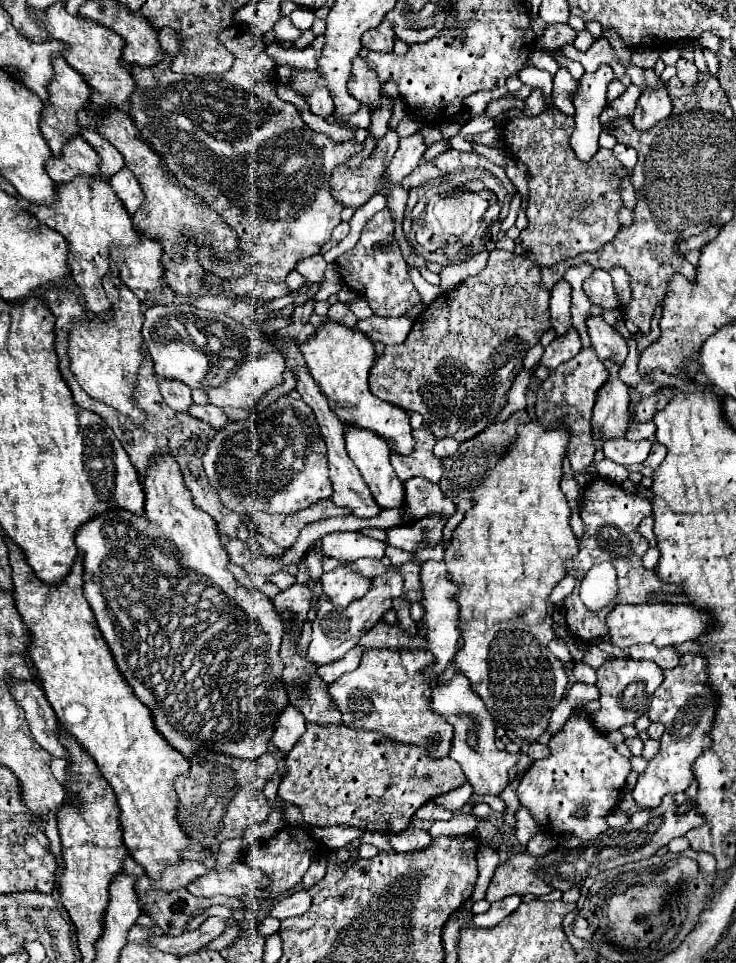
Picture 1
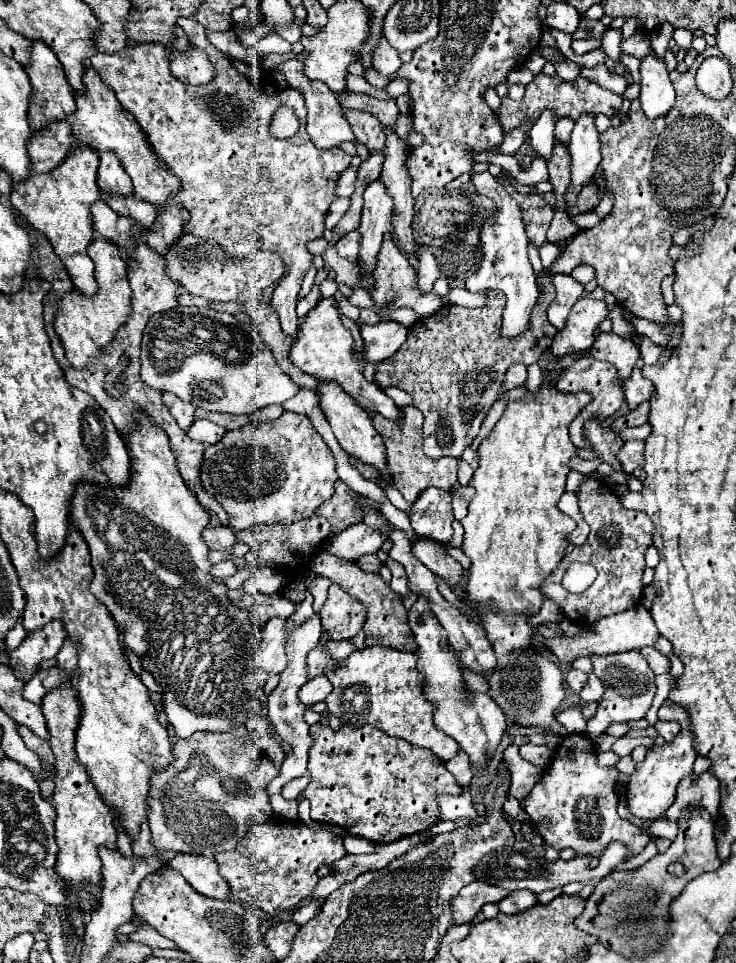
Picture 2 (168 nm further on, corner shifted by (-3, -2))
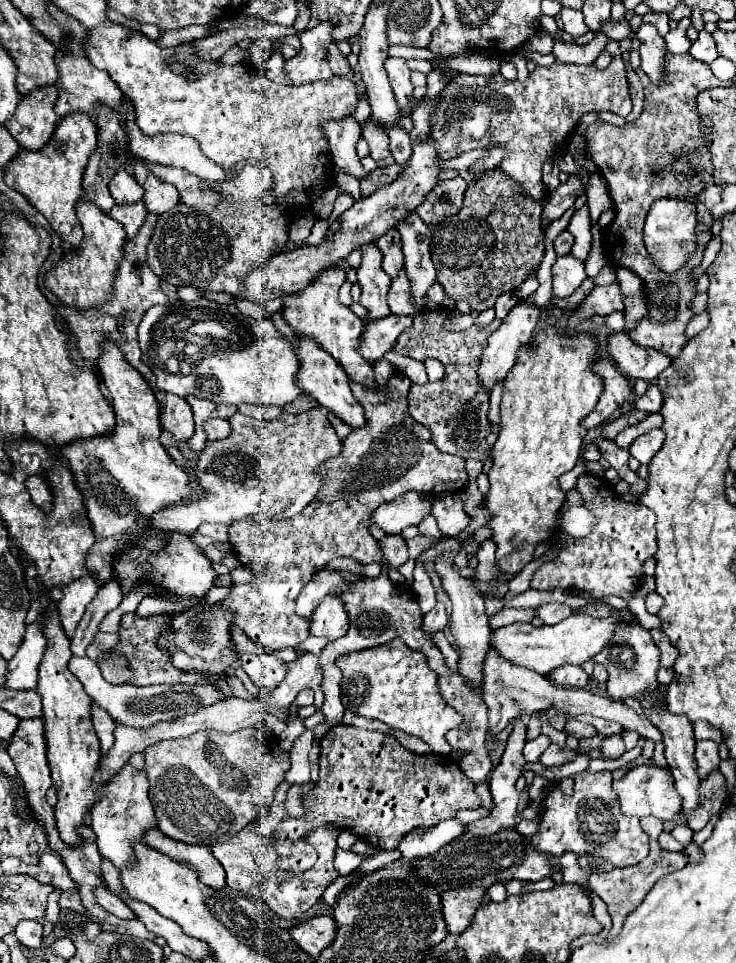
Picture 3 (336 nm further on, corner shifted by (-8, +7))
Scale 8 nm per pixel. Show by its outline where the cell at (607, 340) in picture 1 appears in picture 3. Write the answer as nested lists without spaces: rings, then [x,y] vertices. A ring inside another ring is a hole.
[[[626,332],[612,334],[608,336],[608,346],[606,352],[618,366],[622,374],[628,378],[642,378],[654,382],[658,374],[670,366],[672,358],[650,348],[642,348],[636,342],[630,340]]]

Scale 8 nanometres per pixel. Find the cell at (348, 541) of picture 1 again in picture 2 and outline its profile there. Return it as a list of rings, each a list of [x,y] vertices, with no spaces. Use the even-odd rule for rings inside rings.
[[[357,523],[357,525],[351,525],[349,529],[345,529],[343,533],[331,537],[329,541],[325,541],[323,547],[331,555],[353,561],[361,555],[377,553],[385,539],[387,537],[383,533],[377,533],[377,529],[369,529],[369,525],[365,525],[365,523]]]

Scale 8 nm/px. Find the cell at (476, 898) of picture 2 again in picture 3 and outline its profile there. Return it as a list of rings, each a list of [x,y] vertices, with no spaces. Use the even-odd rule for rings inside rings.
[[[462,886],[446,890],[442,894],[442,912],[448,924],[448,932],[462,934],[470,926],[476,910],[484,904],[484,900],[486,900],[484,888]]]

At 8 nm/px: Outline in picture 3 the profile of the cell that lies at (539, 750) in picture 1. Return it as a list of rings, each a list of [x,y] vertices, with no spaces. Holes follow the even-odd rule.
[[[540,734],[536,740],[526,742],[526,746],[524,746],[524,758],[526,758],[526,762],[530,762],[530,764],[538,762],[540,756],[542,756],[542,752],[544,752],[548,746],[550,746],[550,738],[544,736],[544,734]]]

